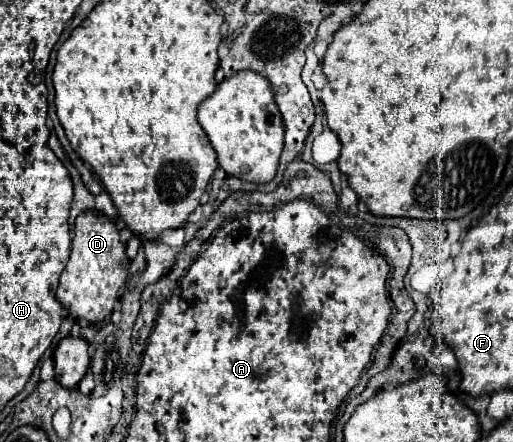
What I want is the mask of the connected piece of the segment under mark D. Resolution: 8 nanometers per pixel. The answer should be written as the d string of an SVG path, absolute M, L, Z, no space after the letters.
M86 211L76 217L72 253L66 269L60 275L56 299L60 305L64 305L72 319L84 319L90 325L98 325L110 317L120 287L128 277L128 265L130 261L126 257L126 247L120 241L114 221L96 211Z

